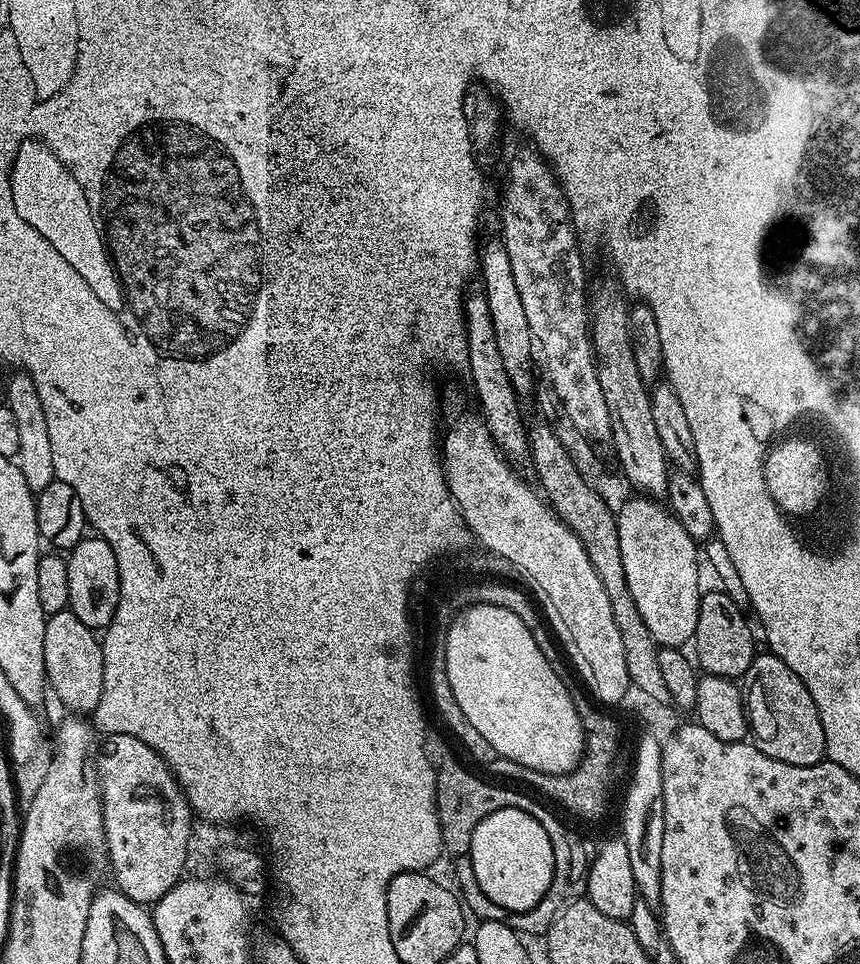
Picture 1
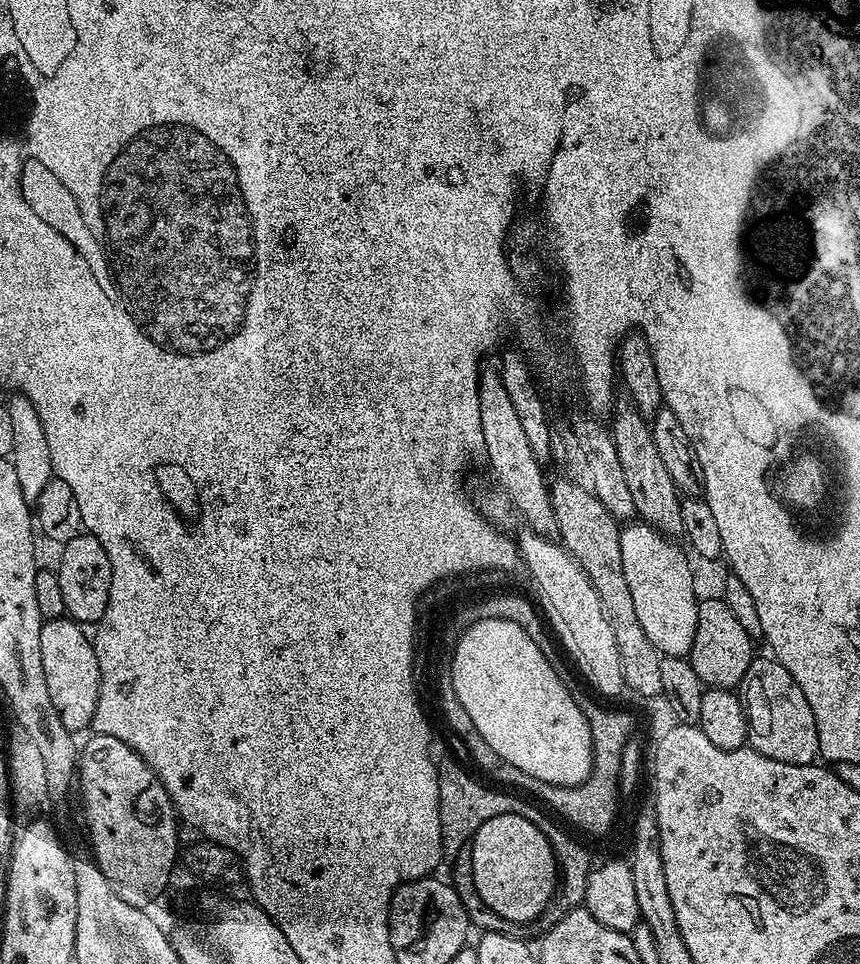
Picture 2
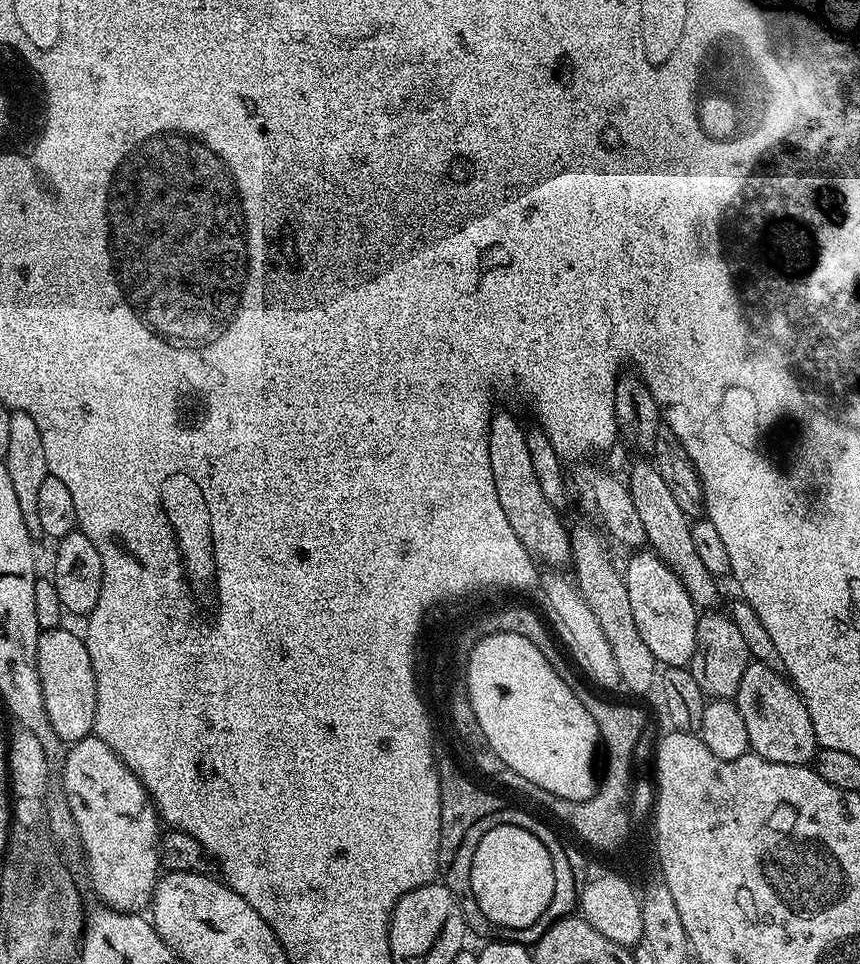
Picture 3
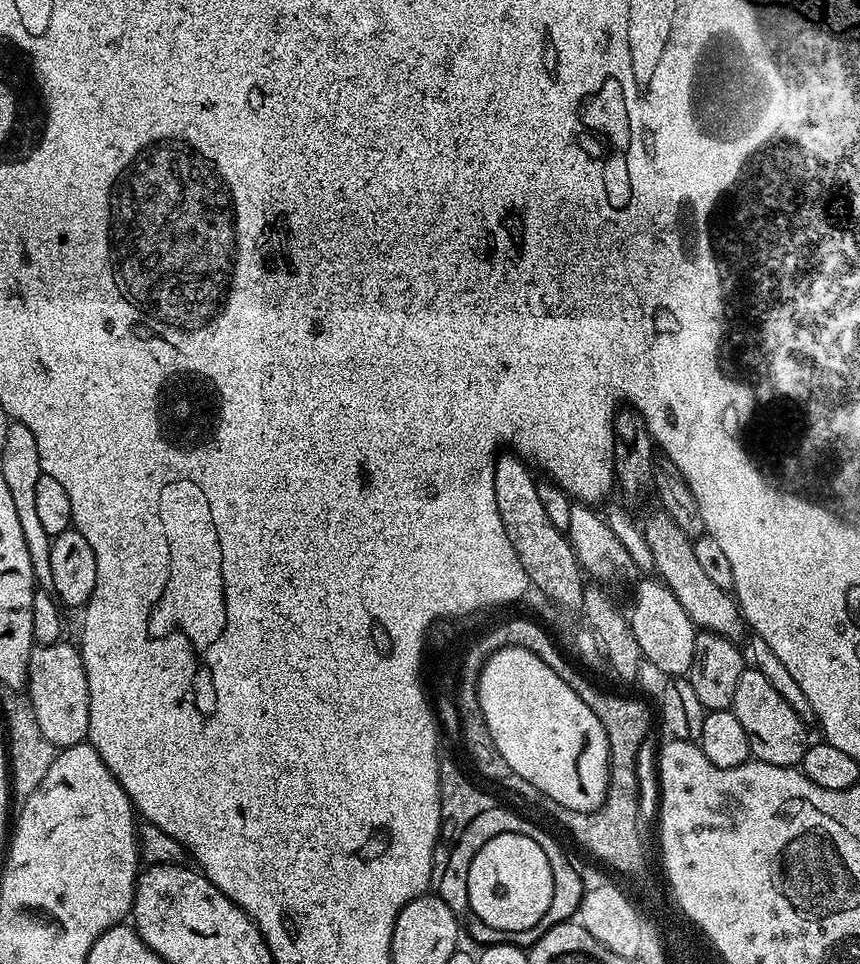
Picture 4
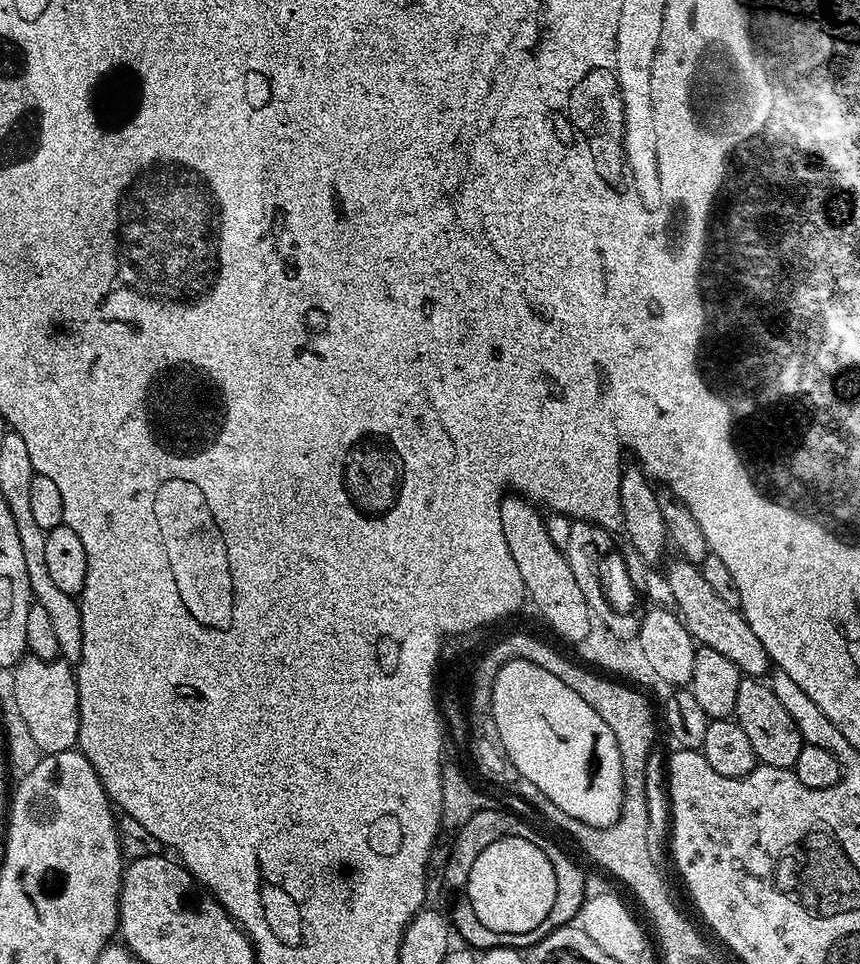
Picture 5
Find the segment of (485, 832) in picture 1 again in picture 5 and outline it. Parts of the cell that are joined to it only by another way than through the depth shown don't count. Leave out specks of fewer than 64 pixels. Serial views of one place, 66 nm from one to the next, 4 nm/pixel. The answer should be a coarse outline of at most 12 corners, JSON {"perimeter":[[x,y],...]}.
{"perimeter":[[524,837],[487,846],[466,896],[482,926],[534,930],[554,869]]}

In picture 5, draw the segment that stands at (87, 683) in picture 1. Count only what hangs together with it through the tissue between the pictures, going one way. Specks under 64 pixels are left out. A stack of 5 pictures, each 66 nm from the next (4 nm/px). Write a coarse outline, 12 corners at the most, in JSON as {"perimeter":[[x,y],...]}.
{"perimeter":[[28,654],[12,669],[41,753],[77,747],[73,665]]}

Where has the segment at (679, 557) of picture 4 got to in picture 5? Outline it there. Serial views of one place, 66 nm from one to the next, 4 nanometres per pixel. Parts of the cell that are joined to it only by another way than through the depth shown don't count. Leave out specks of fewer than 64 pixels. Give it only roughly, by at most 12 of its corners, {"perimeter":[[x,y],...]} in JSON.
{"perimeter":[[676,558],[666,575],[693,641],[748,678],[769,675],[744,613]]}

